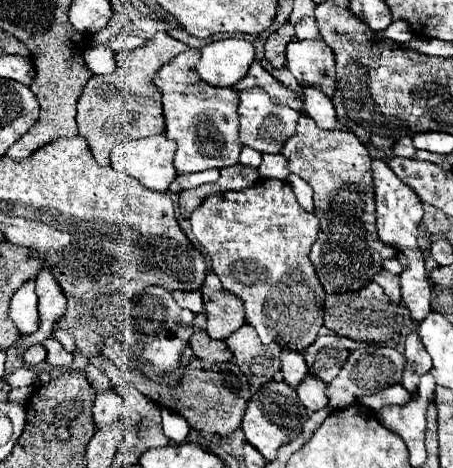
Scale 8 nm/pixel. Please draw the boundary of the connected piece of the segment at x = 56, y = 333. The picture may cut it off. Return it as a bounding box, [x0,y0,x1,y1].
[51,329,75,353]

